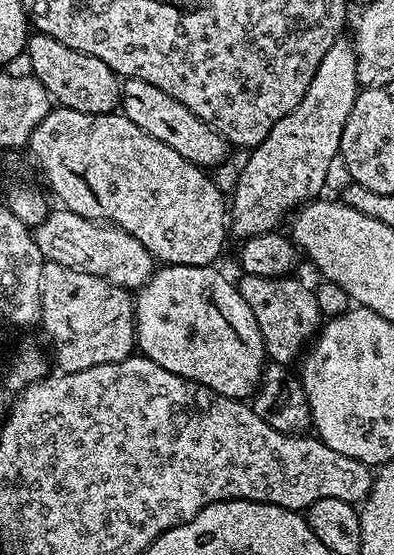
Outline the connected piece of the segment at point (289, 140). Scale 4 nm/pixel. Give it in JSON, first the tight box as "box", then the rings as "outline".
{"box":[228,39,360,238],"outline":[[[345,39],[337,40],[332,50],[324,54],[324,62],[320,62],[320,70],[316,70],[316,78],[312,78],[312,86],[308,86],[296,110],[280,118],[280,122],[272,126],[264,142],[253,145],[249,149],[250,157],[247,158],[246,165],[243,166],[242,173],[234,184],[234,204],[232,200],[228,208],[228,228],[233,235],[235,232],[236,235],[242,236],[241,238],[249,238],[275,231],[279,227],[278,223],[286,215],[289,217],[299,206],[323,195],[328,165],[331,164],[332,158],[340,155],[338,147],[340,138],[344,134],[344,122],[348,122],[348,114],[360,91],[358,76],[355,74],[354,57],[354,51],[347,41],[345,44]]]}

